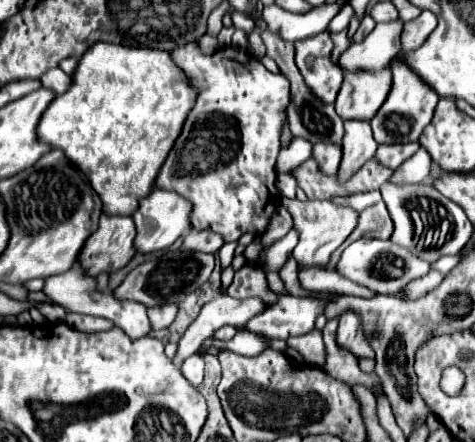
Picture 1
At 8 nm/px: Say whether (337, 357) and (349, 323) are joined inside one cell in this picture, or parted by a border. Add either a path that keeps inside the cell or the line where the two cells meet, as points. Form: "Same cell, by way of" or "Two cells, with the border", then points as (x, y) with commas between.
Two cells, with the border (339, 318), (339, 325), (337, 330), (338, 345), (341, 345), (343, 348), (349, 349), (352, 353), (354, 353), (354, 355), (359, 360)

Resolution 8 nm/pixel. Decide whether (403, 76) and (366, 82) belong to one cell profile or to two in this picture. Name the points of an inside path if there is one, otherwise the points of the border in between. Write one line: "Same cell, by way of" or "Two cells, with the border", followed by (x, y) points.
Two cells, with the border (370, 121), (376, 116), (376, 113), (378, 113), (389, 97), (393, 83), (391, 66)

